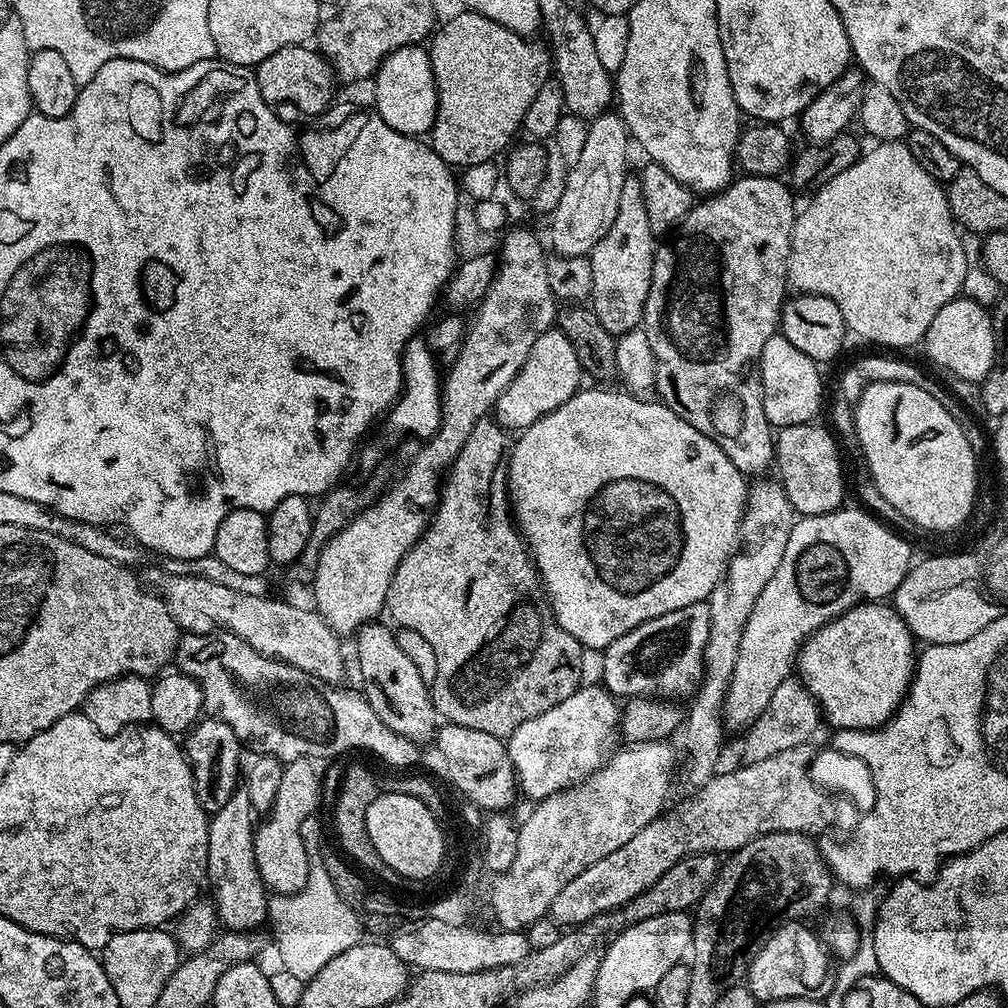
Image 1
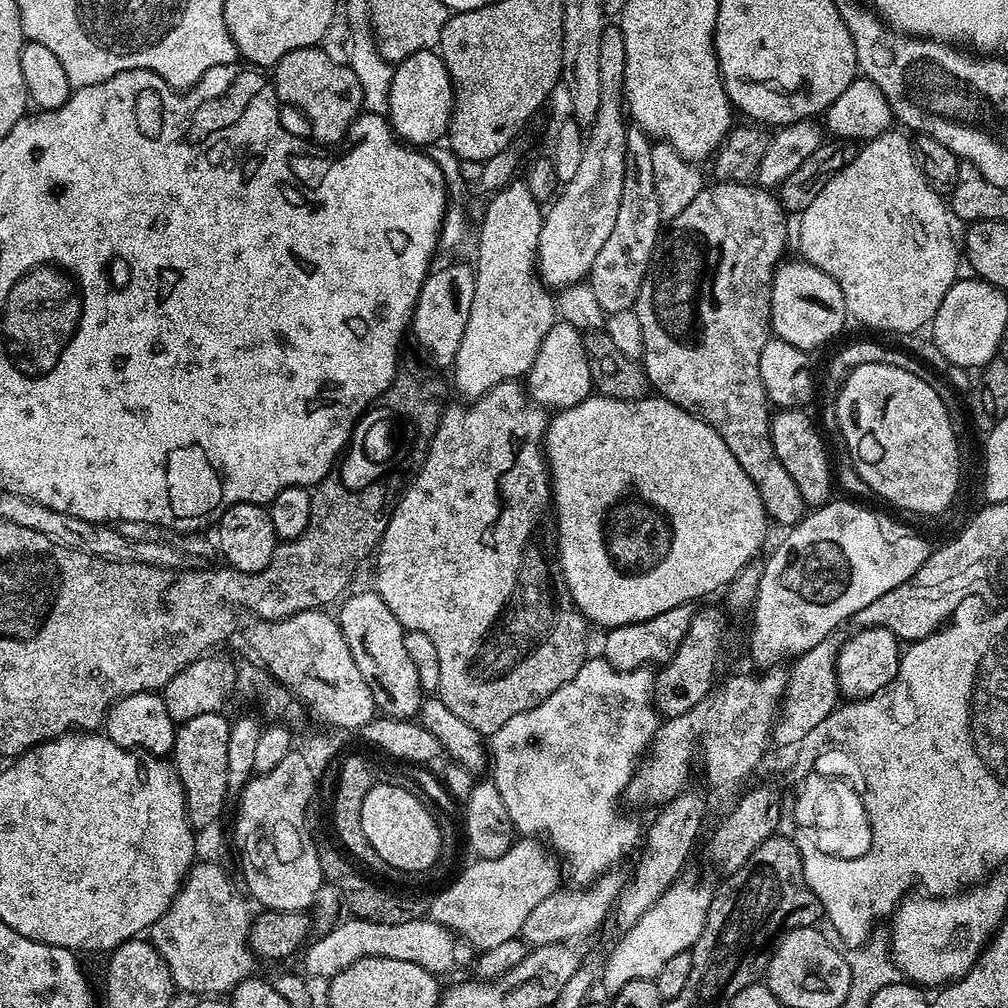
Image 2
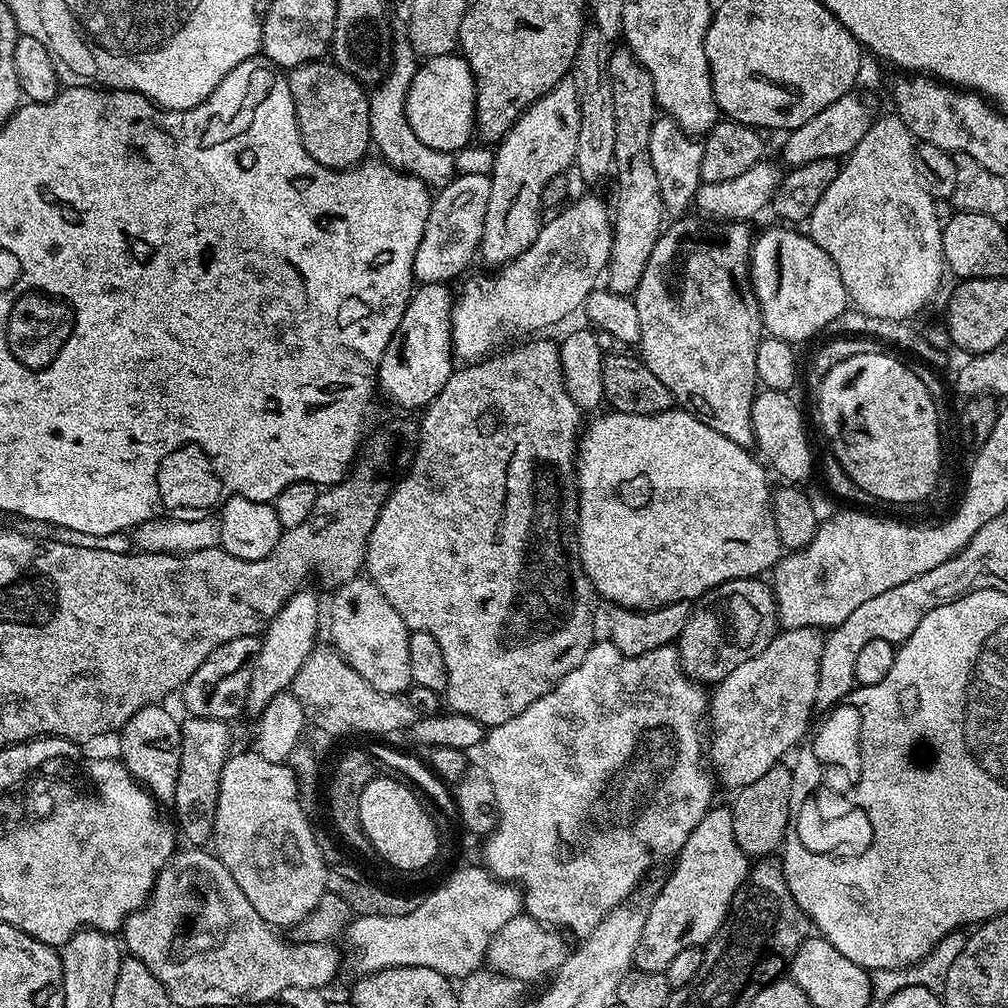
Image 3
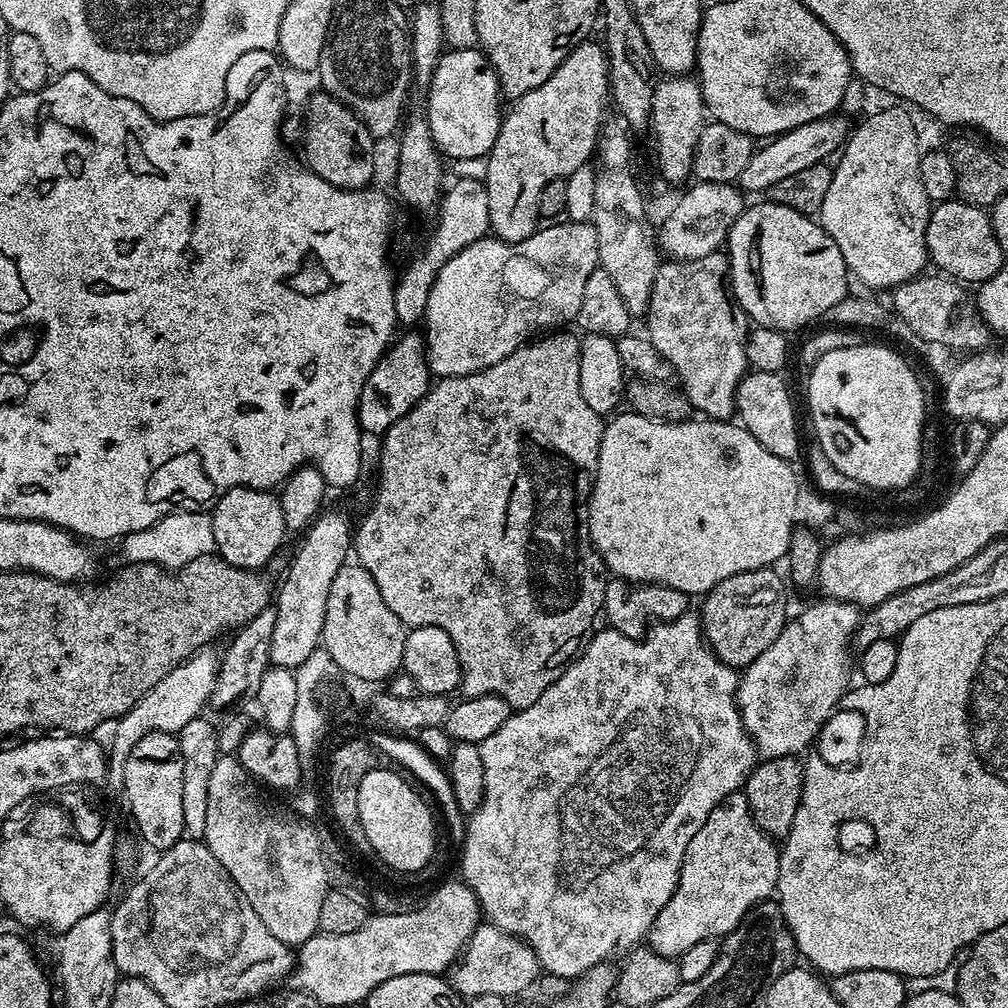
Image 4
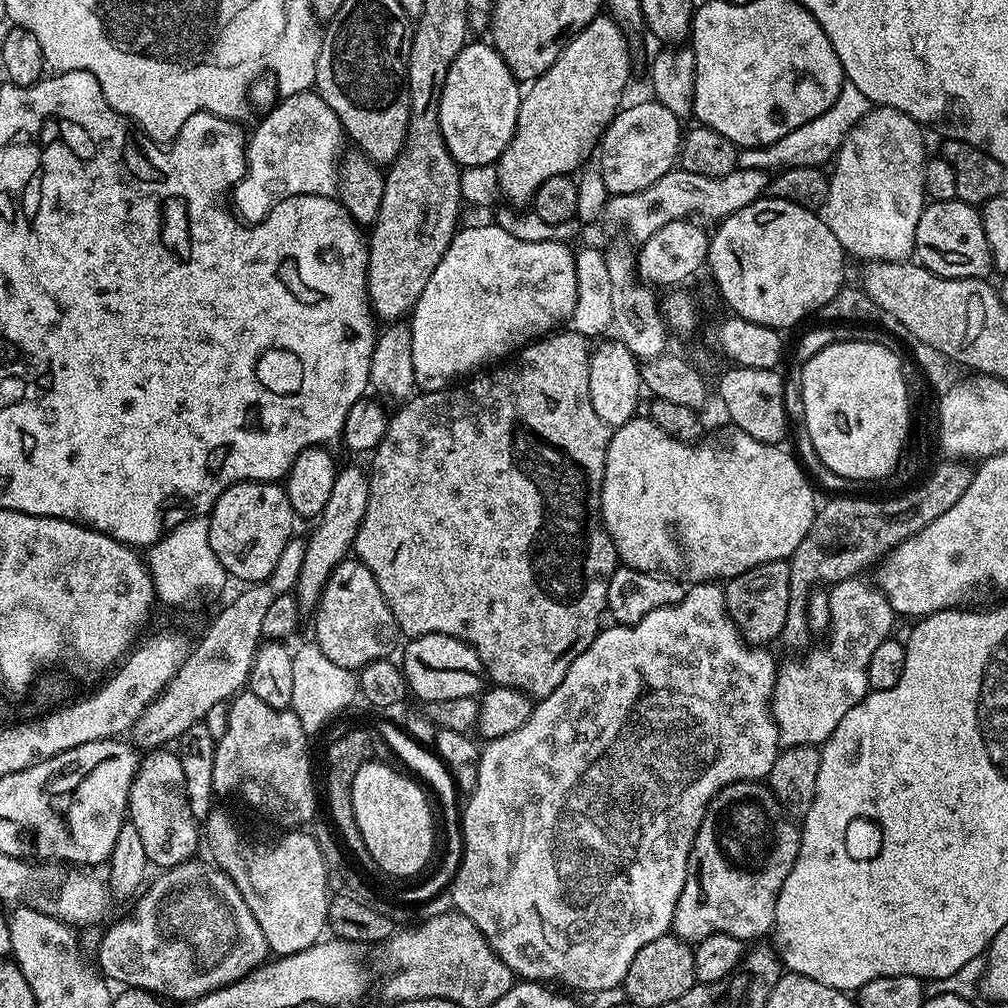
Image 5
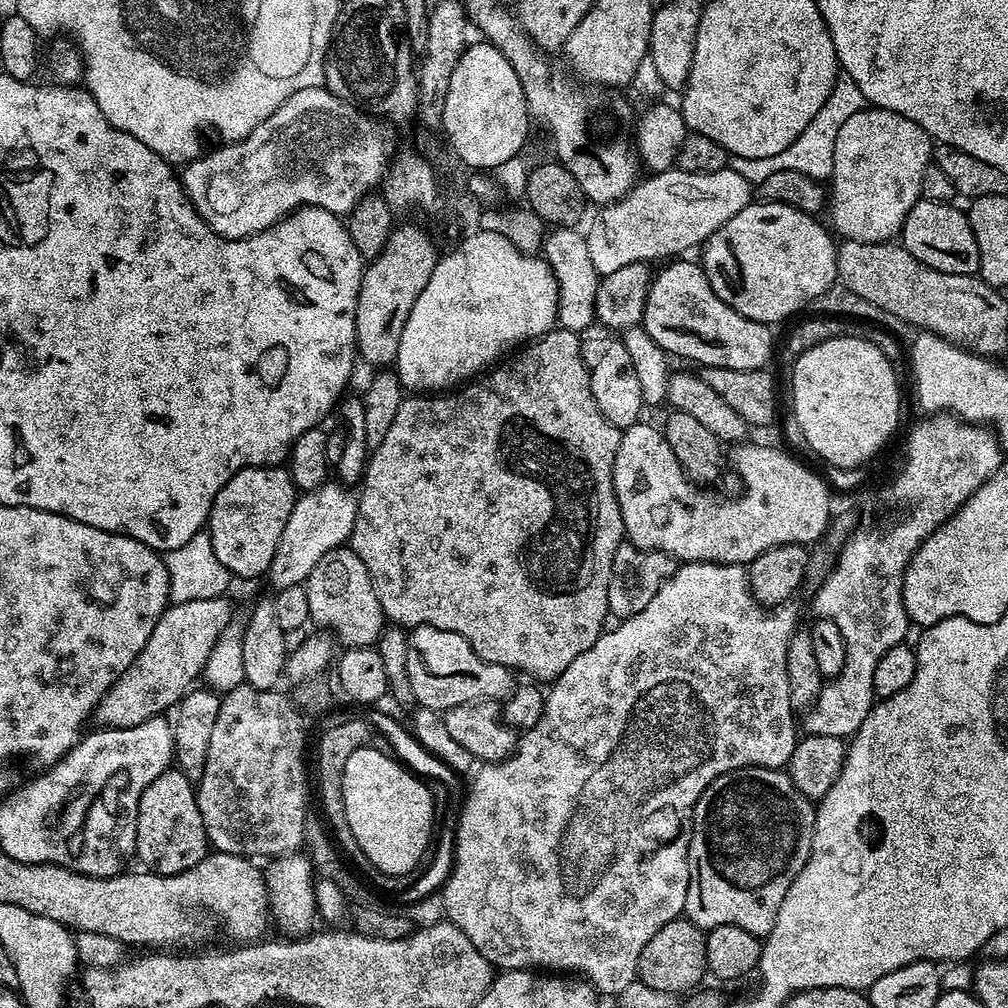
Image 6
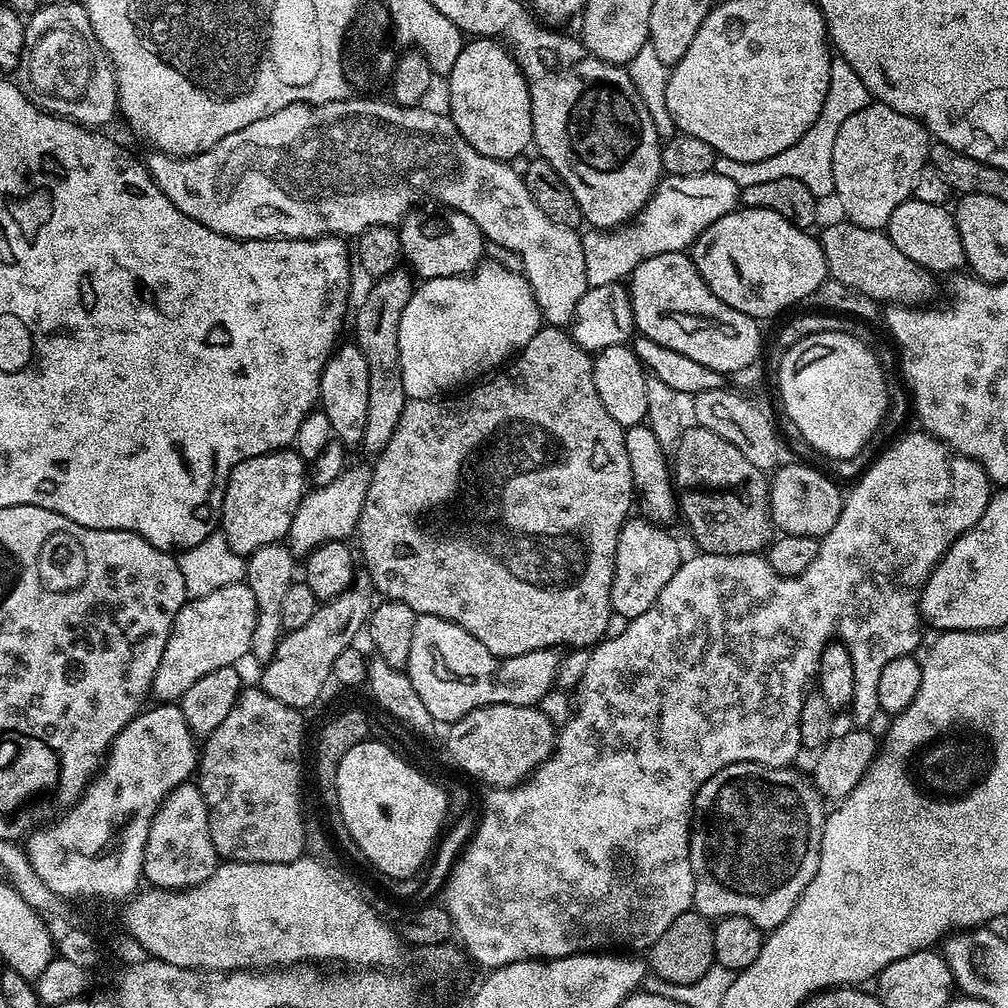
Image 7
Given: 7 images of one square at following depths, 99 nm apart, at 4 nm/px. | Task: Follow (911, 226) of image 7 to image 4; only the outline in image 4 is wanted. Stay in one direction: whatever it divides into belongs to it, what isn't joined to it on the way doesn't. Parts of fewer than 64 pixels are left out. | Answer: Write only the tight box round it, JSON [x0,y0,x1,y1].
[926,198,1006,286]

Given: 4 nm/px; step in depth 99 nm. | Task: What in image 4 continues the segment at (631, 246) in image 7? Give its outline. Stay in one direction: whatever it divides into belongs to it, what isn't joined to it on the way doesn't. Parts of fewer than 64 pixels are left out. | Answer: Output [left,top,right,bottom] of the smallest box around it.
[738,114,850,193]

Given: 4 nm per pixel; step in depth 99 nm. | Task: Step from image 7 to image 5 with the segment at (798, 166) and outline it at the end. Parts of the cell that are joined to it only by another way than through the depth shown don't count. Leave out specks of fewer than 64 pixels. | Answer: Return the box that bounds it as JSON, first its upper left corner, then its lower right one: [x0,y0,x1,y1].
[738,82,874,170]

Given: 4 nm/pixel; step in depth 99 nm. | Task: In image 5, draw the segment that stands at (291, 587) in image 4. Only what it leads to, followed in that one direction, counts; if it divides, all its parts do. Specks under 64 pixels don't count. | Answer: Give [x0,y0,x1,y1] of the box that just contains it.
[294,464,370,609]

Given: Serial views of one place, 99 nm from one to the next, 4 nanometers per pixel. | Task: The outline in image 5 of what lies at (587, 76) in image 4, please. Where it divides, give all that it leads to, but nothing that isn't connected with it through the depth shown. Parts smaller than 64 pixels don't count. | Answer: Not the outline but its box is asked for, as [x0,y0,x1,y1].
[496,16,632,205]

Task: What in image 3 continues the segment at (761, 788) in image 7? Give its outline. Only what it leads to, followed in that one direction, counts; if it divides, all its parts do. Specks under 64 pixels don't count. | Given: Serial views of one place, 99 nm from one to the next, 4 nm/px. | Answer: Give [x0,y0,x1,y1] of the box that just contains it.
[636,807,750,973]

